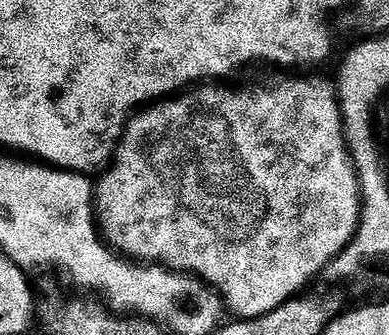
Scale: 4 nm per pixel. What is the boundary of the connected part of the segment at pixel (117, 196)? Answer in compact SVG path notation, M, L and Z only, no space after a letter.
M290 73L287 79L270 79L266 87L226 87L230 85L219 85L217 82L210 81L205 85L194 85L189 89L173 96L167 97L153 105L147 105L137 113L130 116L122 133L122 138L118 141L118 146L114 153L114 158L109 167L101 172L94 189L94 209L101 234L104 236L107 244L113 250L129 257L134 261L141 261L146 265L161 265L169 270L197 276L207 288L216 290L222 294L222 299L226 302L226 307L231 311L231 316L238 319L255 319L264 313L272 313L280 305L284 305L288 300L295 298L303 290L305 283L310 283L318 274L325 272L330 263L340 254L343 249L354 239L355 232L358 231L358 221L362 215L362 195L358 190L358 174L354 169L354 164L350 157L350 152L346 146L344 138L344 128L342 126L342 115L338 112L338 89L333 82L321 79L318 73Z

